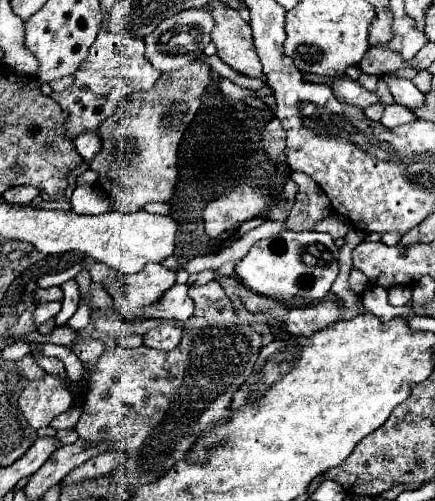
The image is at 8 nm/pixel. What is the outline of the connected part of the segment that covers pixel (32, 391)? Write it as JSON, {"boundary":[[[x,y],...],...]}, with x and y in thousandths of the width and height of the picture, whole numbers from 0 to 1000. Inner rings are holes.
{"boundary":[[[103,745],[94,756],[62,760],[44,784],[44,820],[71,852],[108,852],[122,832],[149,824],[159,808],[154,756]]]}

